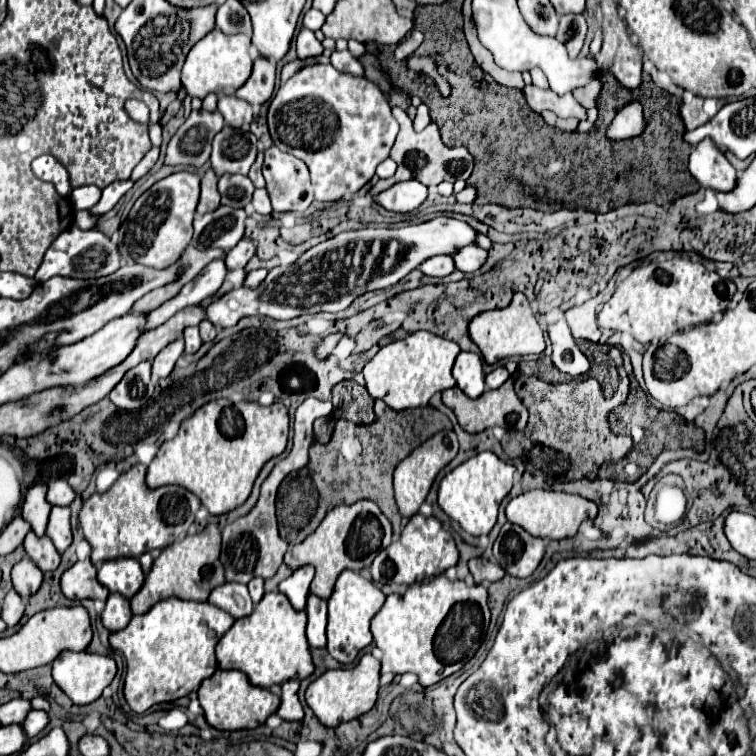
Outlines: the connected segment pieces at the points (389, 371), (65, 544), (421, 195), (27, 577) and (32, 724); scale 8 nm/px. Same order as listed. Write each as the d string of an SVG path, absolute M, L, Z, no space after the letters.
M416 331L400 341L392 341L382 347L372 361L362 369L366 379L366 389L372 399L382 399L394 411L404 411L410 407L428 405L434 393L456 387L452 377L452 365L460 353L454 341L446 341L430 331Z
M52 507L46 535L52 539L60 555L70 547L72 531L70 531L70 509L68 507Z
M402 181L390 187L388 191L374 197L382 207L394 213L410 213L418 209L428 197L428 187L418 181Z
M24 557L12 569L14 591L18 591L18 595L22 595L22 599L26 601L34 593L38 593L38 589L42 585L42 577L44 577L42 571L28 557Z
M32 709L32 711L28 713L28 717L26 717L26 721L22 723L22 729L24 729L26 735L32 739L32 737L40 735L40 733L46 729L48 721L50 721L50 717L48 717L46 711L36 711L36 709Z

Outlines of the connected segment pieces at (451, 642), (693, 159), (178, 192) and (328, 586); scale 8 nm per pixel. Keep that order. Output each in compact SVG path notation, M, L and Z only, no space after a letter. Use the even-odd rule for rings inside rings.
M440 575L428 583L410 585L404 595L388 595L372 619L372 635L376 647L382 651L382 673L416 673L420 685L430 687L464 667L482 645L488 625L488 589L484 585L466 585L458 579L450 581Z
M704 139L692 149L688 169L704 189L714 191L734 189L736 169L728 163L724 153L710 139Z
M192 171L174 173L152 185L132 207L118 231L118 251L126 263L142 263L154 269L174 265L192 241L192 219L200 195L200 175Z
M362 499L352 505L334 507L312 535L308 535L300 545L294 545L286 553L284 563L290 569L298 569L302 565L314 565L316 577L312 581L310 591L322 599L328 599L334 591L340 571L344 571L344 569L360 571L364 567L370 567L370 563L378 555L378 551L382 551L390 543L392 543L392 525L390 525L388 517L380 511L380 507L374 501ZM388 529L390 529L390 539L384 539L384 533Z

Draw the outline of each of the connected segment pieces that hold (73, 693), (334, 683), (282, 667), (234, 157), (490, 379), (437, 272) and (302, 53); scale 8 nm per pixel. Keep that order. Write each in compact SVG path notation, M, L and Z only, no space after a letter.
M64 651L52 663L52 677L56 685L76 703L88 705L102 697L102 691L116 677L116 661L112 657L90 651Z
M366 653L352 669L334 669L322 673L306 689L306 703L322 725L338 727L344 721L352 721L368 713L378 699L378 687L380 687L380 661L374 655Z
M272 591L262 597L252 615L236 619L216 645L220 669L238 669L258 687L282 685L290 679L306 679L314 671L306 639L306 613L296 611L284 593Z
M224 127L212 143L212 169L216 175L222 173L242 173L248 175L252 163L256 161L258 139L250 131Z
M504 365L496 367L492 373L486 375L486 389L498 389L500 385L504 385L504 381L508 381L508 377L510 377L510 373Z
M438 255L438 257L432 257L432 259L428 259L428 261L424 261L422 265L420 265L420 269L426 273L426 275L430 275L430 277L446 277L446 275L450 275L450 273L454 273L456 271L456 267L454 267L454 259L448 255Z
M302 29L302 31L298 33L296 45L298 45L298 57L300 57L300 59L322 55L322 43L316 39L316 35L314 35L310 29Z

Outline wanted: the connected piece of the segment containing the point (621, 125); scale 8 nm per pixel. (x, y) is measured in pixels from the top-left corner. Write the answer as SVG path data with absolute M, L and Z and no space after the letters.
M630 103L620 113L614 117L612 125L608 127L610 139L626 139L632 135L640 135L644 129L644 119L642 119L642 107L640 103Z

